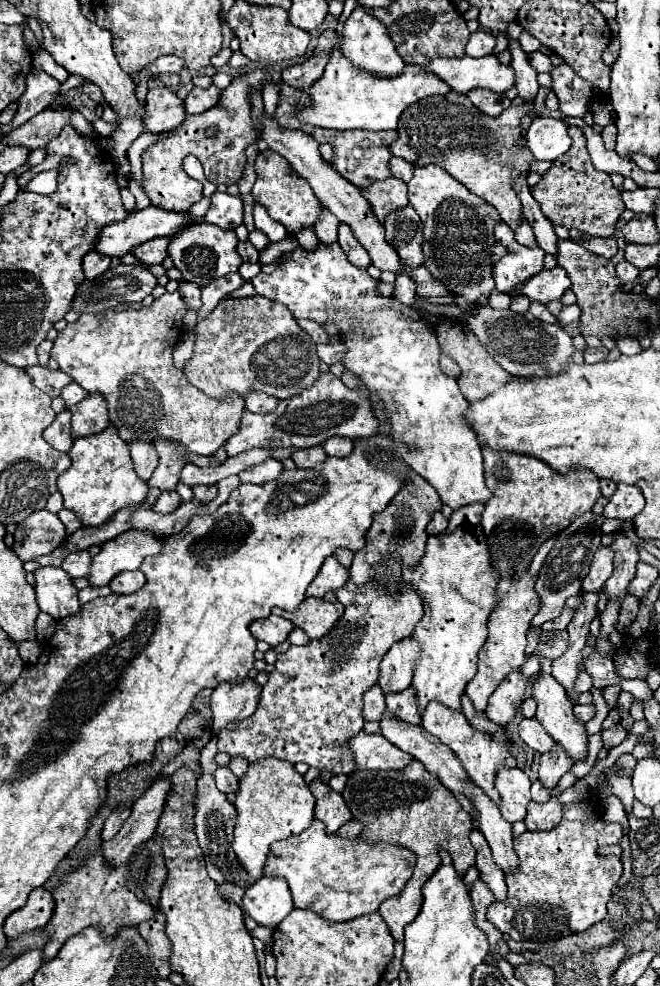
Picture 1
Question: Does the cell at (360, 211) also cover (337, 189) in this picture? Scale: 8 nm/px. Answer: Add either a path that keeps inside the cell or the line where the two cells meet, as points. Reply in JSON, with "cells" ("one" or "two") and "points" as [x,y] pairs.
{"cells":"one","points":[[348,201]]}

